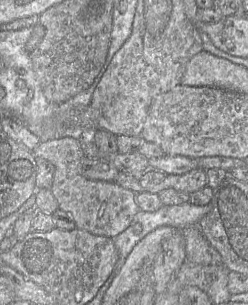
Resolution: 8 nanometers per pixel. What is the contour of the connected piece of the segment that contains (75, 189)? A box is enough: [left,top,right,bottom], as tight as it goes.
[32,136,139,238]

